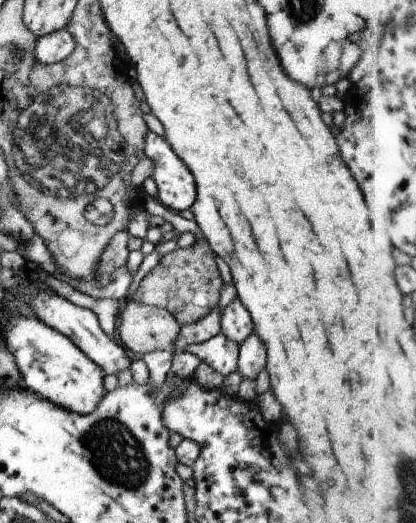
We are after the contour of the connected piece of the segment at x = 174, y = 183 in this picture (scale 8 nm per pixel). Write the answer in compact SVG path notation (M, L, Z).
M148 130L144 139L143 153L152 161L150 178L156 186L157 202L171 213L189 210L194 203L194 181L184 163L170 151L164 137Z

